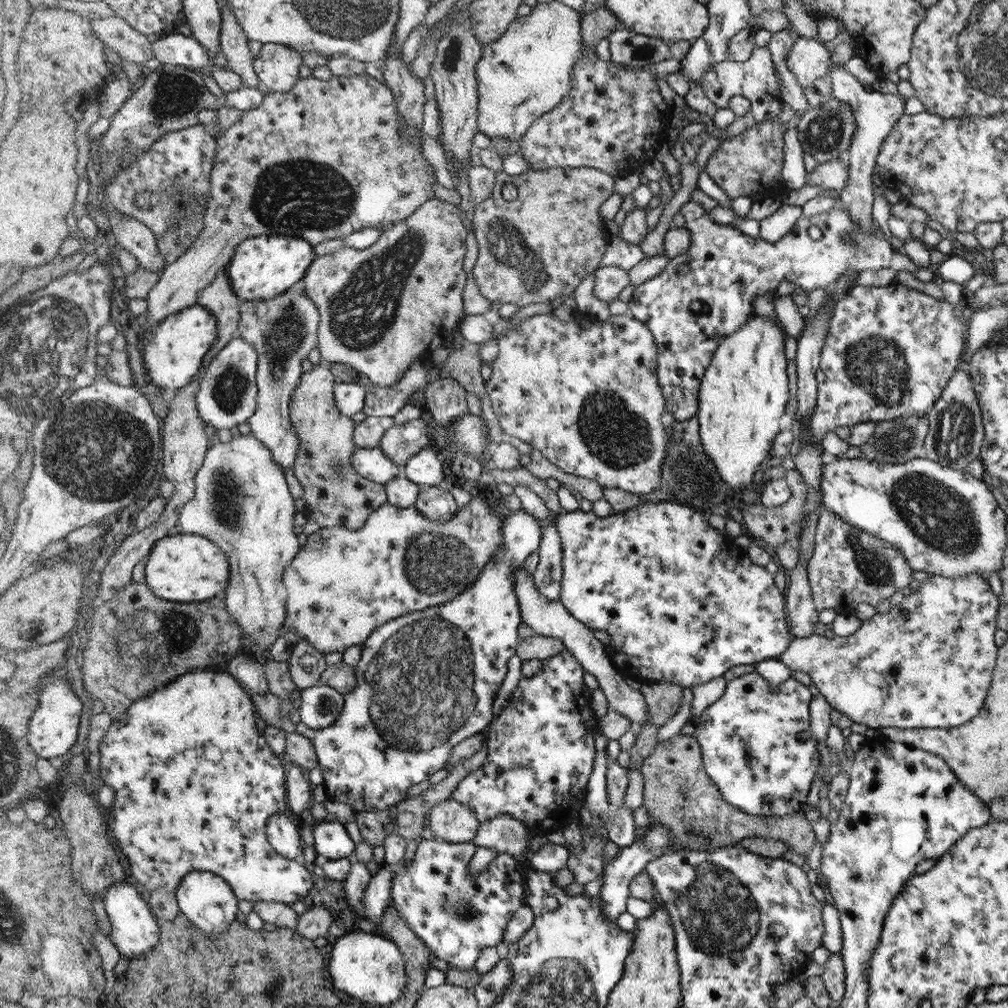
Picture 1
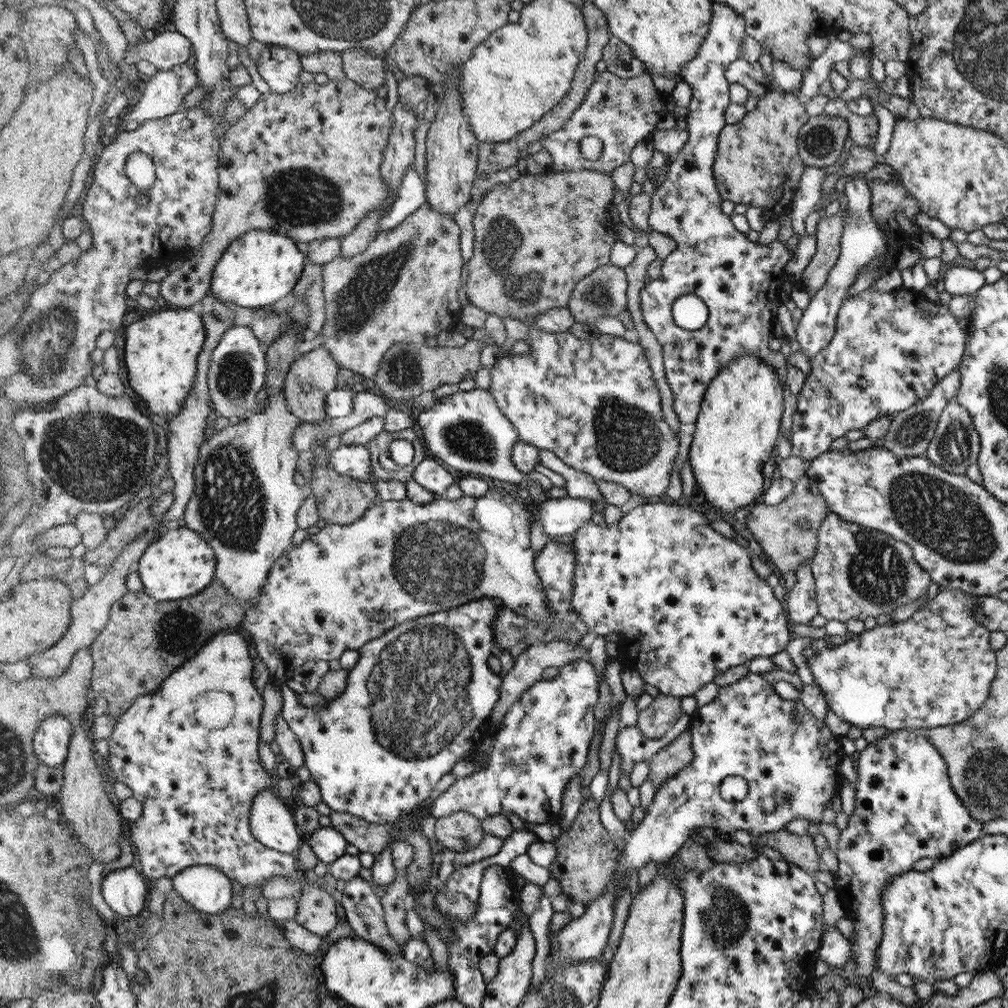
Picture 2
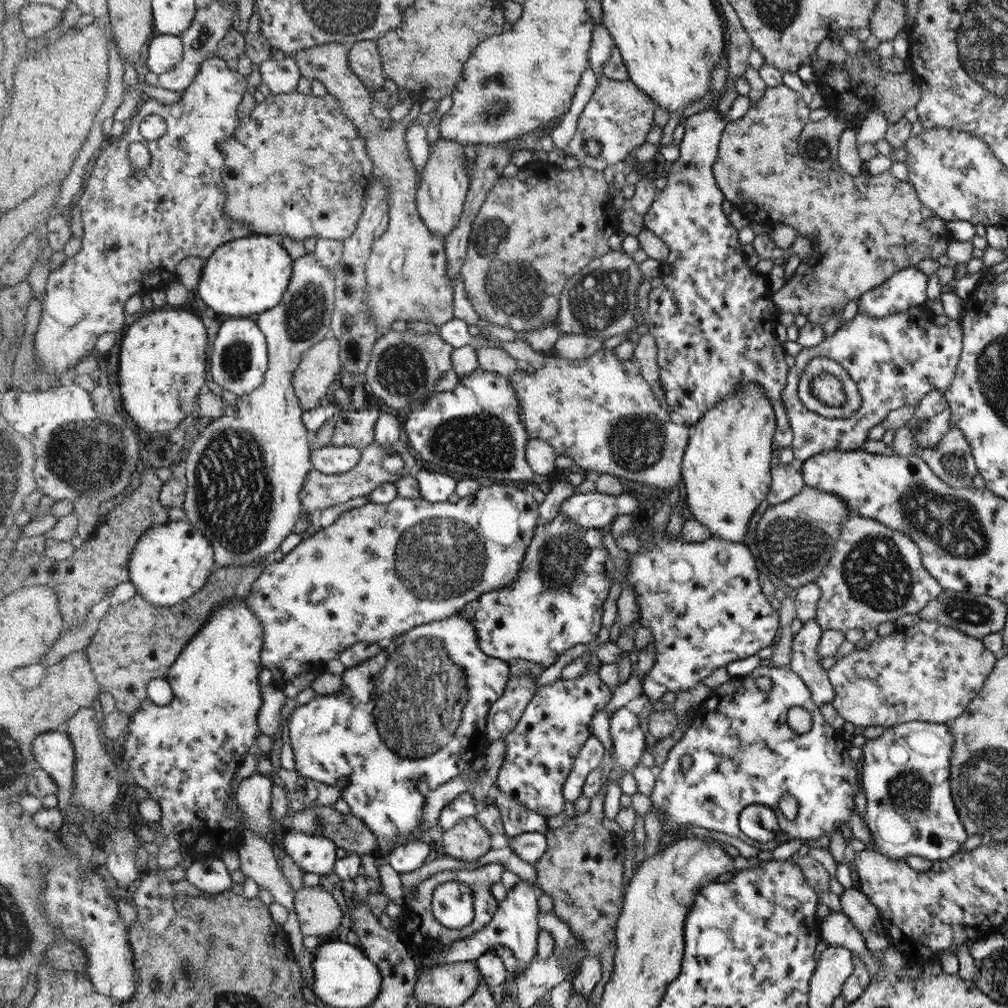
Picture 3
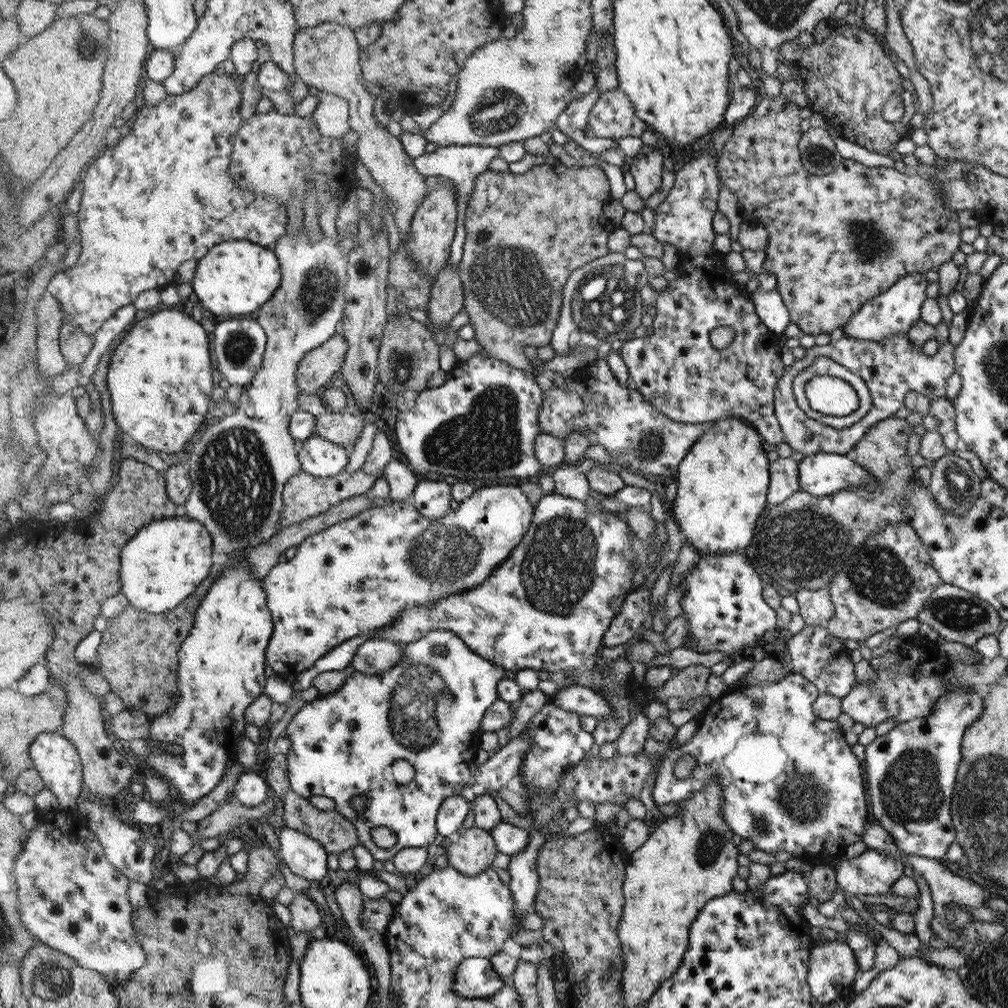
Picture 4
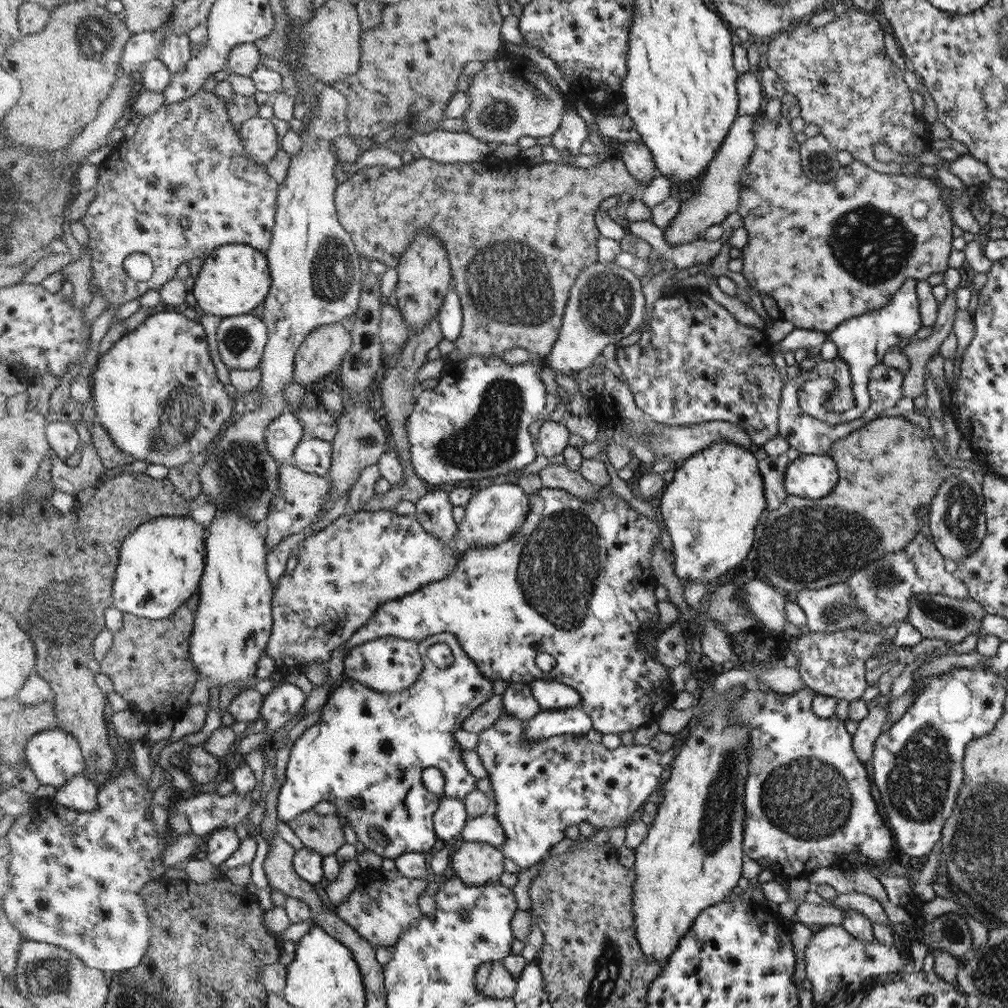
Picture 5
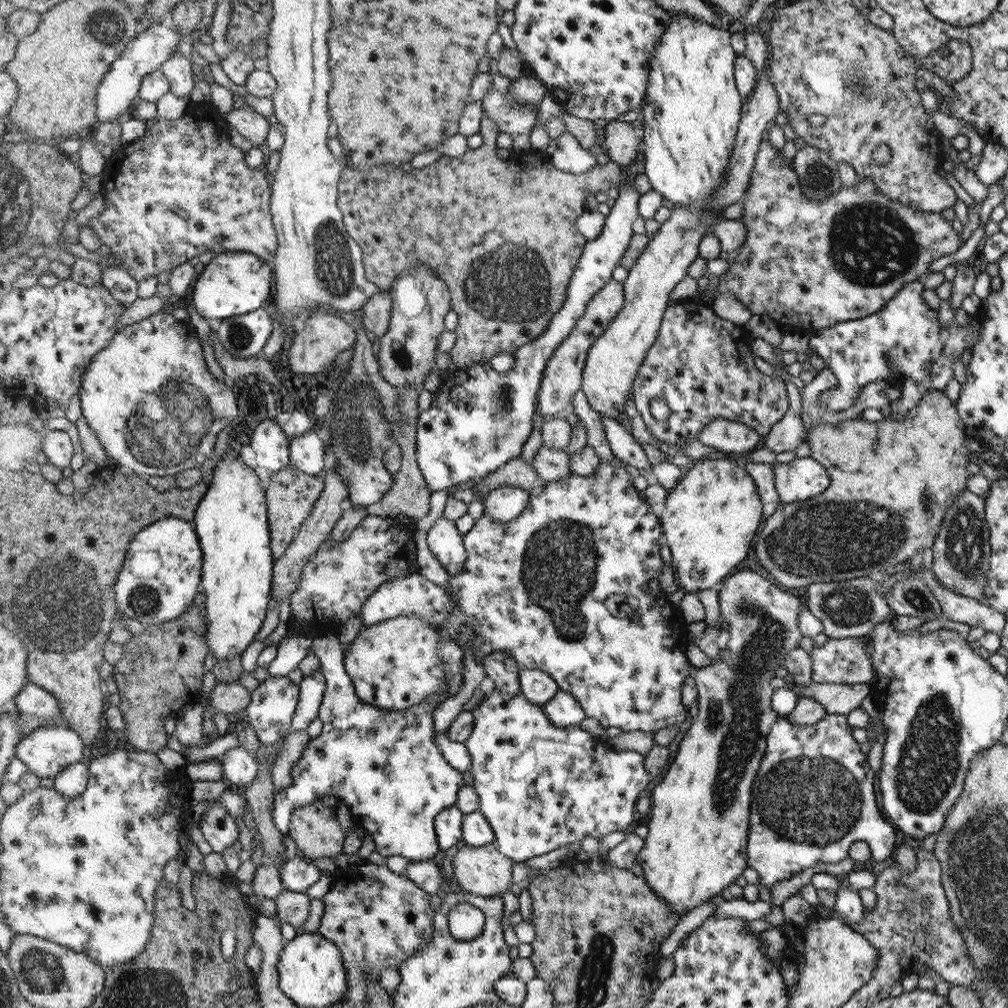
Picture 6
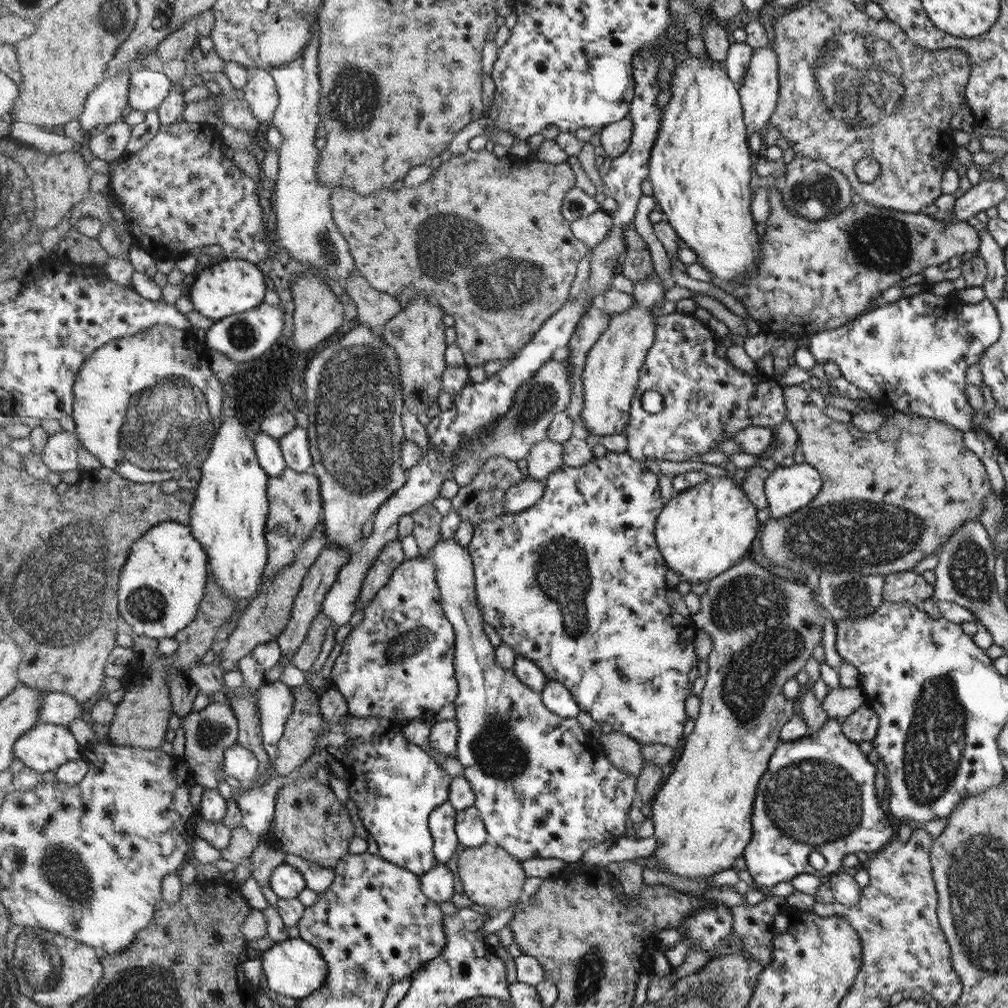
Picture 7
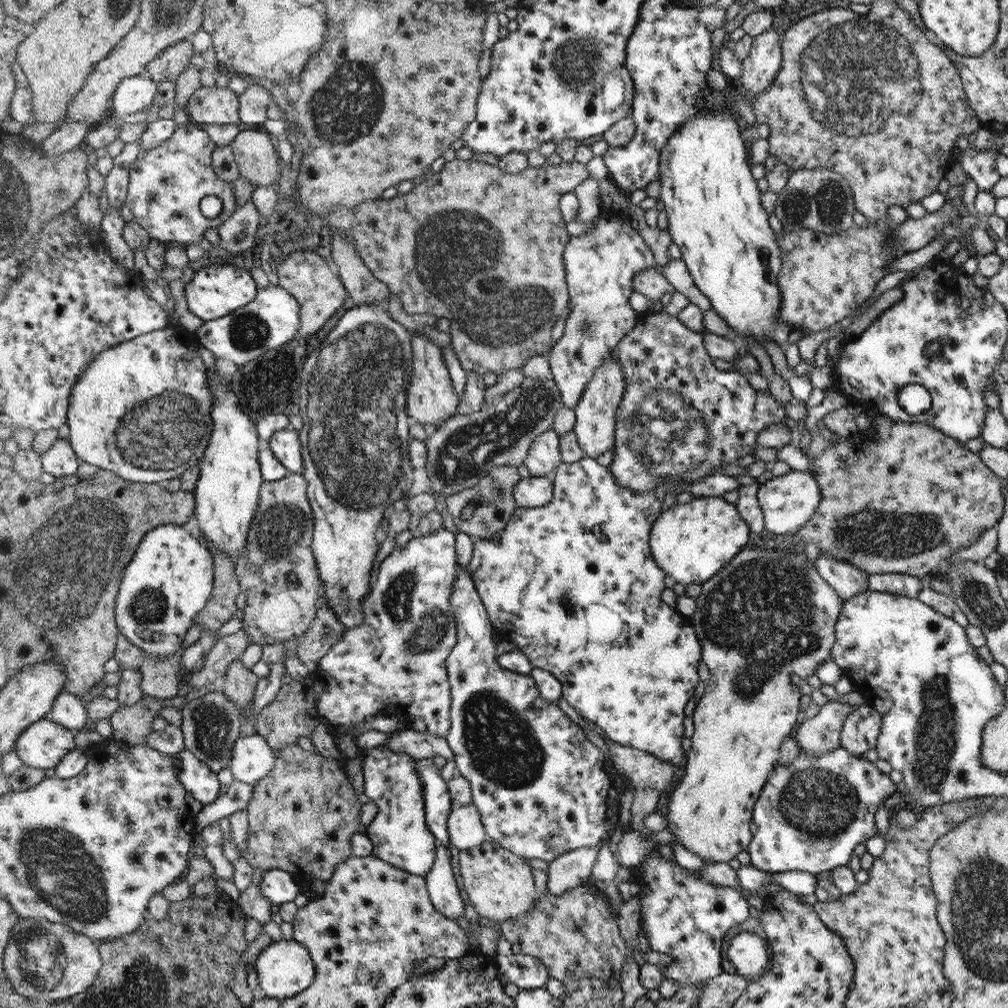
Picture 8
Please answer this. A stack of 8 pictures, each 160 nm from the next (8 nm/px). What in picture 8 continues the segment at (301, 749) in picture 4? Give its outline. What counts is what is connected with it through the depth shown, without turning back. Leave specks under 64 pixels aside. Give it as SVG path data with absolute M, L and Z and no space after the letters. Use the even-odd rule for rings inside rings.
M359 747L357 756L363 760L365 793L363 798L376 804L378 811L367 826L365 834L374 844L374 856L390 866L410 874L425 877L434 864L434 836L426 821L426 800L423 798L423 782L416 770L415 760L382 747L364 749Z

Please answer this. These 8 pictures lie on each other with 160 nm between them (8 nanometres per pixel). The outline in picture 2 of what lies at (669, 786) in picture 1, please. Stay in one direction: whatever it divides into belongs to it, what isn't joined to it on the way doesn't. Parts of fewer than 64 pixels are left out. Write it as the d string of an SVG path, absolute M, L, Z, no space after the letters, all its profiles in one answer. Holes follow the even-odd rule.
M689 729L678 734L678 740L663 746L648 762L650 772L647 776L654 784L656 791L660 785L675 777L682 769L686 768L695 758L694 744L689 737ZM785 827L776 832L765 832L757 836L754 844L776 849L785 861L792 862L808 874L818 874L818 870L821 870L816 847L808 833L801 836L794 835Z

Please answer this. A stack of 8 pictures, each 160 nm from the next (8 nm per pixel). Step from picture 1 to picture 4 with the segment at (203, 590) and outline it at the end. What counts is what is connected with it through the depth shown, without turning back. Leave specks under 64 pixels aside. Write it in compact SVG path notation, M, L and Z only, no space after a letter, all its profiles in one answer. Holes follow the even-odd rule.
M185 517L158 520L128 541L122 555L123 592L130 604L160 614L187 602L211 576L215 538L202 522Z

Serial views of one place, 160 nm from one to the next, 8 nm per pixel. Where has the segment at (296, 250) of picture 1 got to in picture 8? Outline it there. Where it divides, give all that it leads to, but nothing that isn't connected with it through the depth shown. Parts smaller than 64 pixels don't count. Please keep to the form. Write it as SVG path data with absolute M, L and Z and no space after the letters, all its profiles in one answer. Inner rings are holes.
M226 263L218 266L209 264L194 273L194 278L187 284L187 297L191 311L205 322L226 316L236 309L246 306L255 300L259 292L250 276L250 271Z

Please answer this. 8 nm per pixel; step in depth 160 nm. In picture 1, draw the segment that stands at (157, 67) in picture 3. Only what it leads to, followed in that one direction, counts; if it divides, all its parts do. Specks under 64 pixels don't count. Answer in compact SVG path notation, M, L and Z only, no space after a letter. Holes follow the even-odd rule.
M173 32L154 43L155 57L162 63L200 69L212 61L208 49L195 37Z

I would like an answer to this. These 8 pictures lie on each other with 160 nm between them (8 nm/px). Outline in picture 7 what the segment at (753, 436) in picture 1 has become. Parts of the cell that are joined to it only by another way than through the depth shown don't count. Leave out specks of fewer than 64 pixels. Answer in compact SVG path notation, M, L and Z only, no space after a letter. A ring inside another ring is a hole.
M729 476L708 478L708 481L674 494L664 506L655 538L659 550L669 567L678 574L680 581L692 585L708 584L734 566L758 536L759 512L744 493L744 488L734 484Z

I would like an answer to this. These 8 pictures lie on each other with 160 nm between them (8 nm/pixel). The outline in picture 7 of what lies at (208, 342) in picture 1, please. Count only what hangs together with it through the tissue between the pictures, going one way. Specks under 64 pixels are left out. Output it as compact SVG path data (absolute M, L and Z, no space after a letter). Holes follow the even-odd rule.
M159 324L154 328L149 328L140 334L120 338L97 350L83 366L80 371L79 380L75 386L75 413L73 417L77 425L76 433L85 448L96 456L102 465L108 469L117 470L126 479L136 483L161 483L168 480L180 480L184 474L194 468L203 468L208 461L215 446L215 440L219 436L222 420L222 386L220 377L210 368L210 349L206 347L192 329L179 329L172 325Z

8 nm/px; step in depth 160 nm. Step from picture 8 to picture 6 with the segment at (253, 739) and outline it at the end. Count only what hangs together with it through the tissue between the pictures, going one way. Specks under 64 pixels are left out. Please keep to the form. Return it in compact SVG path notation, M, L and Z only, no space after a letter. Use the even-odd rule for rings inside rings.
M242 746L228 750L220 761L223 766L223 775L235 788L242 790L258 777L259 762Z

